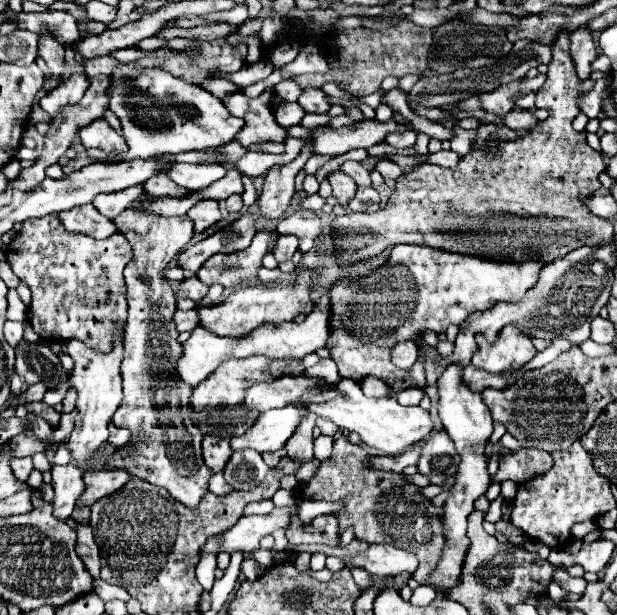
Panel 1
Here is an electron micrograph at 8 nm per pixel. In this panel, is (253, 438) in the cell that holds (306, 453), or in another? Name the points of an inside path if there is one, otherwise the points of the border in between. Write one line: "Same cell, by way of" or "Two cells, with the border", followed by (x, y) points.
Two cells, with the border (284, 449), (287, 440), (291, 438), (300, 421), (304, 418), (305, 412), (307, 412)

